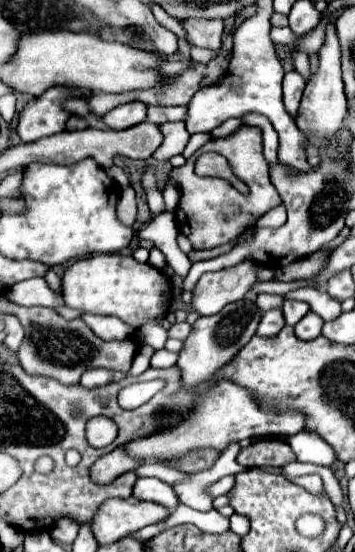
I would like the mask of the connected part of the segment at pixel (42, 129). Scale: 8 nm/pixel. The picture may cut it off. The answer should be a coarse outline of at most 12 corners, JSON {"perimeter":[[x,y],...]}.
{"perimeter":[[55,86],[31,100],[17,124],[21,142],[63,132],[69,98]]}

